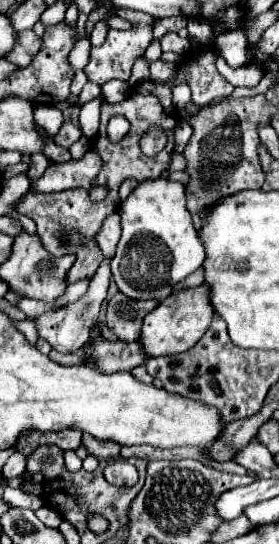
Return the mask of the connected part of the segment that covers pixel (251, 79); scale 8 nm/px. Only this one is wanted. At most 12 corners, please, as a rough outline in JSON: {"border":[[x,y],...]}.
{"border":[[217,55],[218,72],[233,86],[255,88],[263,72],[249,64],[231,68]]}

